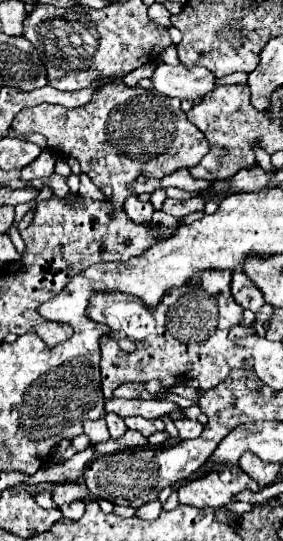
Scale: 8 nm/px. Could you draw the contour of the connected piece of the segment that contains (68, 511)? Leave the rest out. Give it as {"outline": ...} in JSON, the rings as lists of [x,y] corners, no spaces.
{"outline":[[[75,500],[75,502],[67,504],[67,506],[61,506],[59,510],[63,512],[63,516],[65,516],[65,518],[71,518],[71,520],[75,520],[75,518],[77,518],[77,520],[79,520],[79,518],[83,516],[83,512],[85,512],[85,502],[81,502],[81,500],[77,502],[77,500]]]}

